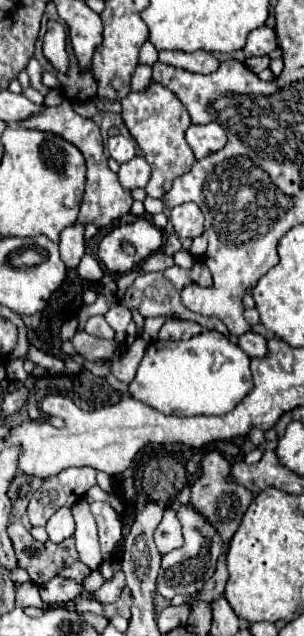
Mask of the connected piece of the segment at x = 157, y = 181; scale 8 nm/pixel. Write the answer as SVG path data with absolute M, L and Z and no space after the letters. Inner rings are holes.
M151 84L143 92L131 92L121 100L121 104L123 122L129 128L129 134L139 144L139 148L143 150L145 160L153 170L145 190L151 198L161 198L169 190L173 178L189 172L195 162L193 150L185 142L185 130L191 126L191 118L185 106L175 98L175 94L161 84Z

